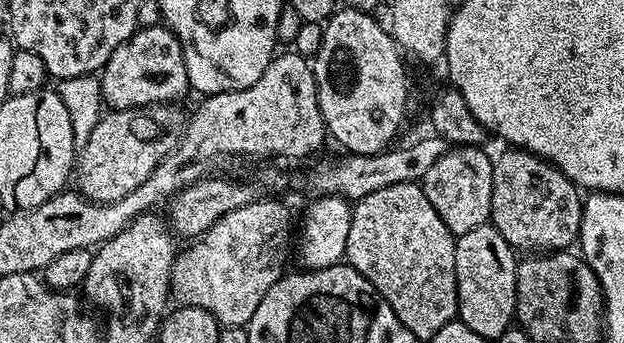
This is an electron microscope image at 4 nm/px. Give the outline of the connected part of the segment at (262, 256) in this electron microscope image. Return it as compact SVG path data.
M275 197L262 198L245 207L239 207L227 213L211 225L209 231L194 242L185 252L178 254L173 260L173 268L169 274L171 295L177 303L187 307L198 307L211 313L221 325L227 327L248 326L255 309L266 295L271 285L278 282L284 274L288 251L291 251L293 231L291 235L291 213L288 207L275 200Z

